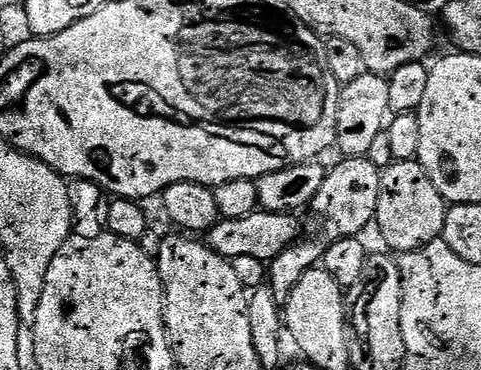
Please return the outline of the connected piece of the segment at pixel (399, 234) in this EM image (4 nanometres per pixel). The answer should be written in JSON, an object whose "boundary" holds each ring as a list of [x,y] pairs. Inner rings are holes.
{"boundary":[[[398,160],[382,171],[375,224],[381,227],[382,238],[394,248],[394,253],[415,252],[438,239],[445,225],[446,211],[447,201],[420,160]]]}

